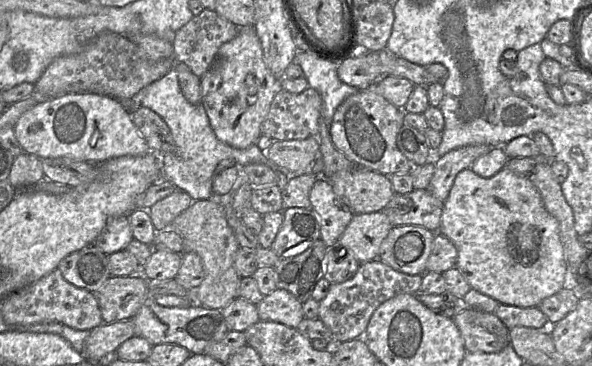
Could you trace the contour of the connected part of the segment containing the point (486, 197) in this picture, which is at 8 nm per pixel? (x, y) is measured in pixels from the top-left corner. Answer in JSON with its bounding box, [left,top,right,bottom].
[439,167,568,308]

